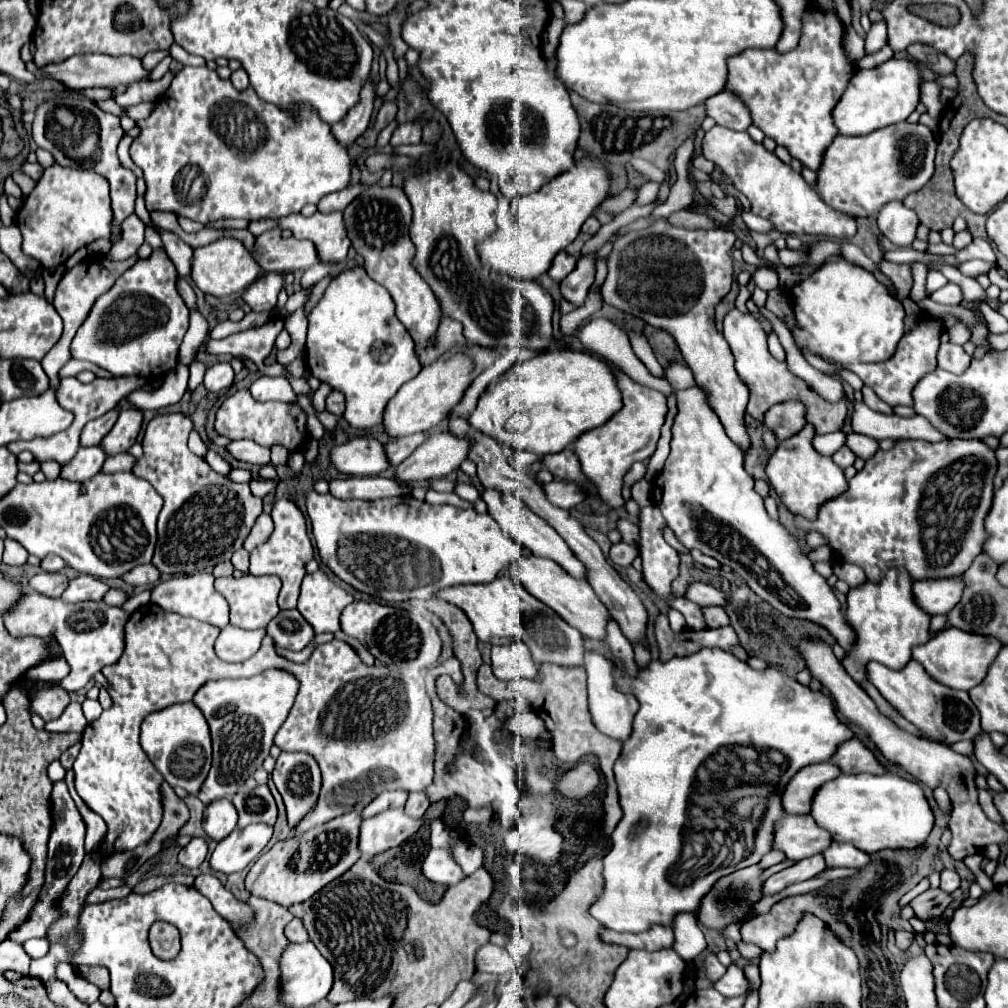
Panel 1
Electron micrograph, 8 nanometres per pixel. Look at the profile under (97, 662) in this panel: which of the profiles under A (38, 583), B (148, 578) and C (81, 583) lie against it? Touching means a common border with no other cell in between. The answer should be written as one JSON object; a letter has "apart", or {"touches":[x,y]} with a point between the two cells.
{"A":{"touches":[40,593]},"B":"apart","C":{"touches":[80,601]}}

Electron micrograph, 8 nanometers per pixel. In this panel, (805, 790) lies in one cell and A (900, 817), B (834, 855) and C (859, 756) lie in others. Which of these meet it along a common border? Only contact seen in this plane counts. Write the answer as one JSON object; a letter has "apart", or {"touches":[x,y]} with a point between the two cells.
{"A":{"touches":[818,788]},"B":"apart","C":{"touches":[836,766]}}

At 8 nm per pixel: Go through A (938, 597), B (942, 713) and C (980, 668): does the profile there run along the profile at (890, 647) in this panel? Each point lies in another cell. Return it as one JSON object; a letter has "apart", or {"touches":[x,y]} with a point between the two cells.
{"A":{"touches":[918,603]},"B":{"touches":[883,664]},"C":{"touches":[918,644]}}

